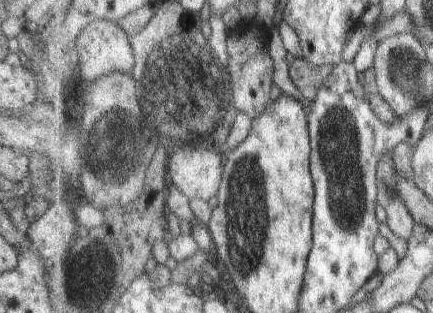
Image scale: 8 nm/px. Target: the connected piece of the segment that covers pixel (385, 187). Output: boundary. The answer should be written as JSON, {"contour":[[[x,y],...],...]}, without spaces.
{"contour":[[[387,153],[387,157],[383,157],[379,165],[379,190],[380,205],[383,206],[388,213],[388,224],[392,232],[409,241],[415,233],[416,221],[413,211],[409,209],[401,189],[399,189],[399,171],[397,171],[397,163],[395,163],[395,155]]]}

